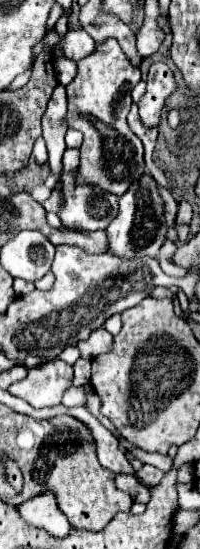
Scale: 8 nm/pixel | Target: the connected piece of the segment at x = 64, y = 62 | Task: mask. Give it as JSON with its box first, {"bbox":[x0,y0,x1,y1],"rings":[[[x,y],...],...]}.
{"bbox":[55,41,77,85],"rings":[[[61,41],[57,43],[57,53],[55,53],[55,71],[57,71],[57,79],[59,83],[67,85],[69,81],[73,81],[73,77],[77,75],[77,63],[69,57],[65,57],[63,49],[61,49]]]}

